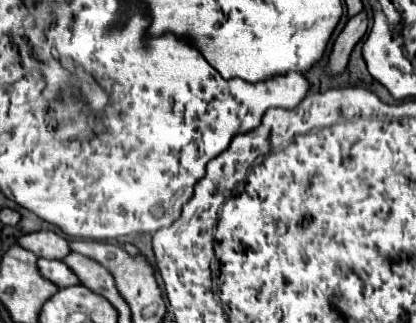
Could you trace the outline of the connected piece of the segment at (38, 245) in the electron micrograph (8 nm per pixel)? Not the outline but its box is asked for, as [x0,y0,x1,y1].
[19,230,71,260]

